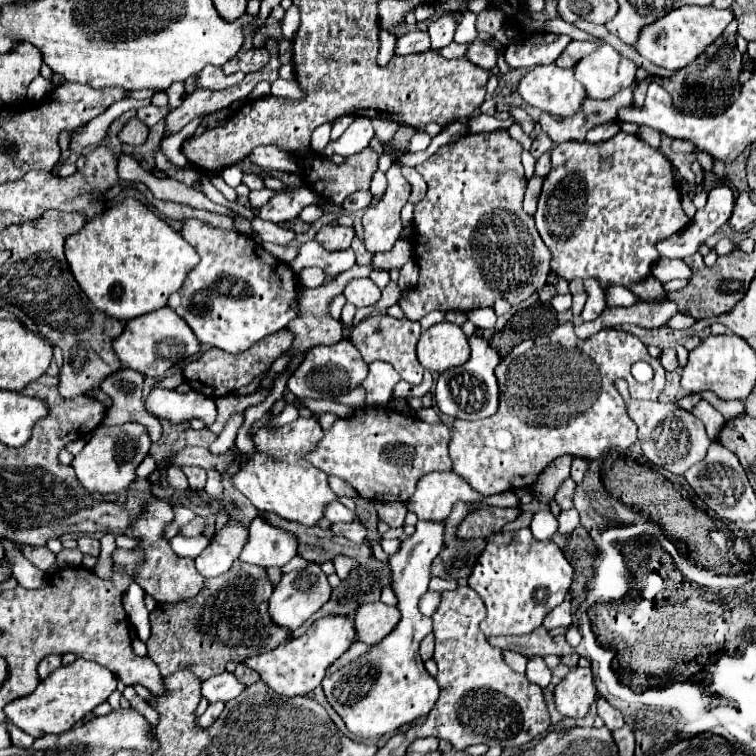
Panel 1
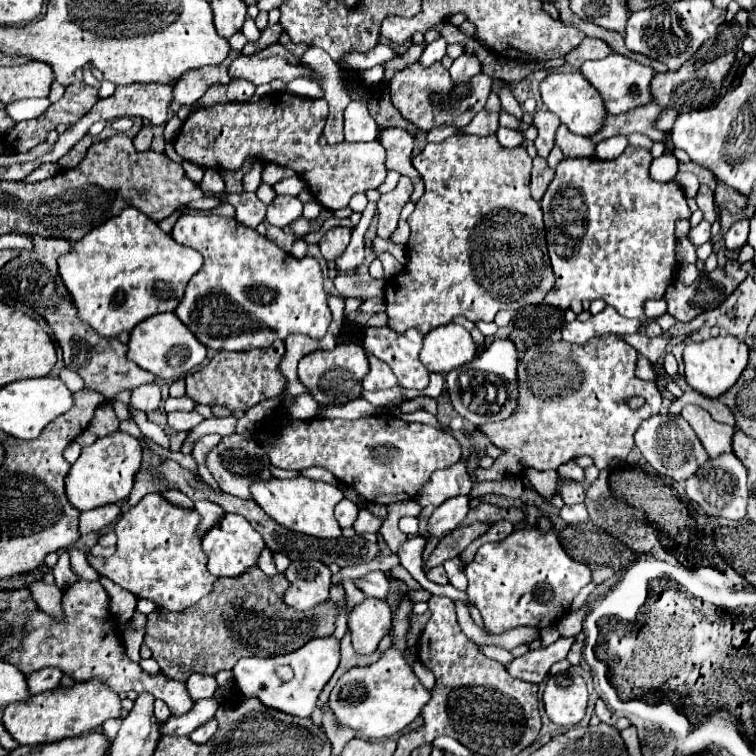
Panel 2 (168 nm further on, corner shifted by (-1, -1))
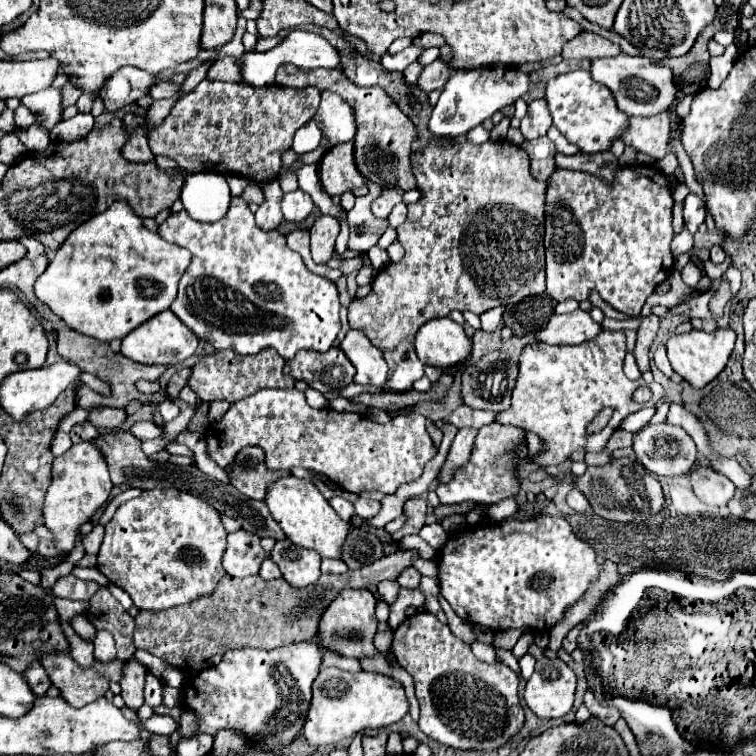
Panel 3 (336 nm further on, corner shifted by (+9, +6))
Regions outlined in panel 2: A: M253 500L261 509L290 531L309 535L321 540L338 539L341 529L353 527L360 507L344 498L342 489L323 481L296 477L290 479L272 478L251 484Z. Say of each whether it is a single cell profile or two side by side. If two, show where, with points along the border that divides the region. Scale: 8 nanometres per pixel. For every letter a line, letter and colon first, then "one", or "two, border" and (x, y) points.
A: two, border (344, 498), (333, 509), (334, 517), (342, 528)

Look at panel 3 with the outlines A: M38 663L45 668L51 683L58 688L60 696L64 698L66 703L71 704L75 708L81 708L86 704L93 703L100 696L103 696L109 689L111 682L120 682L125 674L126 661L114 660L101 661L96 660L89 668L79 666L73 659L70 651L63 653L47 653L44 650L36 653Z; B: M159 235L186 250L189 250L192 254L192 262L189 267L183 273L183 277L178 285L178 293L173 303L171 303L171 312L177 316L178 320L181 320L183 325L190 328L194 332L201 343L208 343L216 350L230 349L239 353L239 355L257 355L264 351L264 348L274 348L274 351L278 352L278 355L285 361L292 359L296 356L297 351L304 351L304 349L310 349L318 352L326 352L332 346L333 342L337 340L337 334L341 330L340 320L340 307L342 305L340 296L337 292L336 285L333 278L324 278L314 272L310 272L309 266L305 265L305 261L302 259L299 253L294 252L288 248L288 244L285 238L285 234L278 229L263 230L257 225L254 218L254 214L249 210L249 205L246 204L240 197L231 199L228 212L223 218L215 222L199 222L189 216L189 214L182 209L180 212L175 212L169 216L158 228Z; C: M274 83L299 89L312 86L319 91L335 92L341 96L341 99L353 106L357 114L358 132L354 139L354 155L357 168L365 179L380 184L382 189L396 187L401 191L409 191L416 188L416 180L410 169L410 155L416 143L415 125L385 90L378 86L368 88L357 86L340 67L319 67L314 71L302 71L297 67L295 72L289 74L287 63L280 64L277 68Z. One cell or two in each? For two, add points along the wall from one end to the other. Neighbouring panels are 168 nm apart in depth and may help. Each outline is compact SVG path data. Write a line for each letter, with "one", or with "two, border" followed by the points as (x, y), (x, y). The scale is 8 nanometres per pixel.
A: one
B: one
C: one

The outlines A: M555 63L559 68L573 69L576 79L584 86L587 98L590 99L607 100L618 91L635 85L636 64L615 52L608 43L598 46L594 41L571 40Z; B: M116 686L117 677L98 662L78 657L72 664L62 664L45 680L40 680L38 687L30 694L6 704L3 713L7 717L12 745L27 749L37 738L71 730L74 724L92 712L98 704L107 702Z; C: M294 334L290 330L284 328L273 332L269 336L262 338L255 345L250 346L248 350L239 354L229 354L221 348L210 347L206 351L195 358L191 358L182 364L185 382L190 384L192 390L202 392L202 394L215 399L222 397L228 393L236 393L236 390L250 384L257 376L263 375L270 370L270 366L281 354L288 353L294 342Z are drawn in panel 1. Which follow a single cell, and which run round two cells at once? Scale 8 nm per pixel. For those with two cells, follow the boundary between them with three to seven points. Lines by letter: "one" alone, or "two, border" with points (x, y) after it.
A: two, border (599, 47), (582, 57), (573, 68)
B: two, border (8, 722), (11, 721), (35, 738)
C: one

